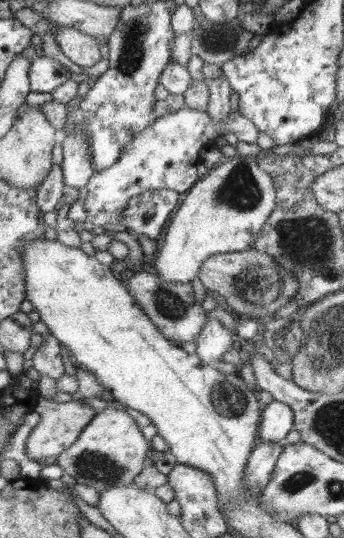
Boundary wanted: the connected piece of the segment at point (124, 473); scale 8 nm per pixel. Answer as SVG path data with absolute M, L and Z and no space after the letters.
M114 407L97 412L94 418L86 425L83 432L79 434L76 442L70 448L63 450L57 456L58 466L63 472L76 480L76 486L90 486L96 491L102 491L110 486L133 485L135 476L143 469L145 458L152 452L150 441L142 434L137 422L124 409L118 410Z

